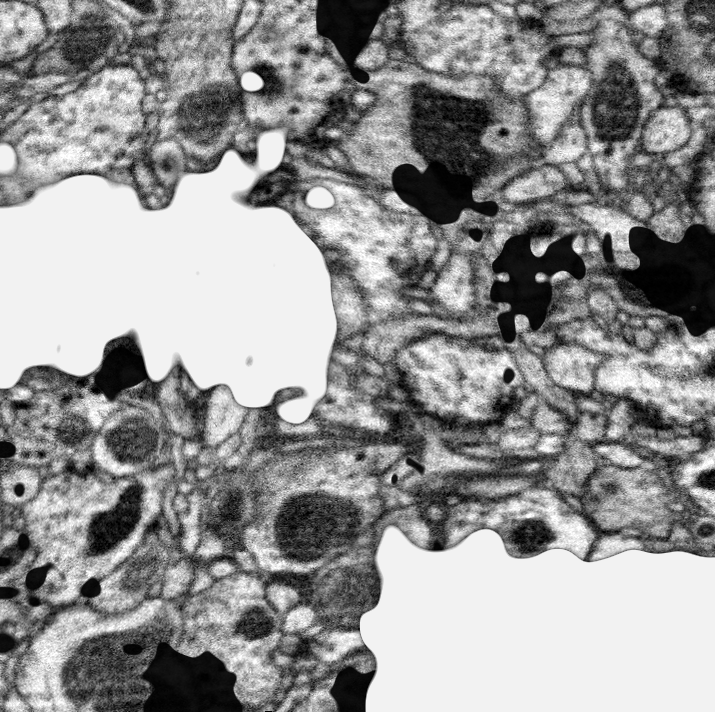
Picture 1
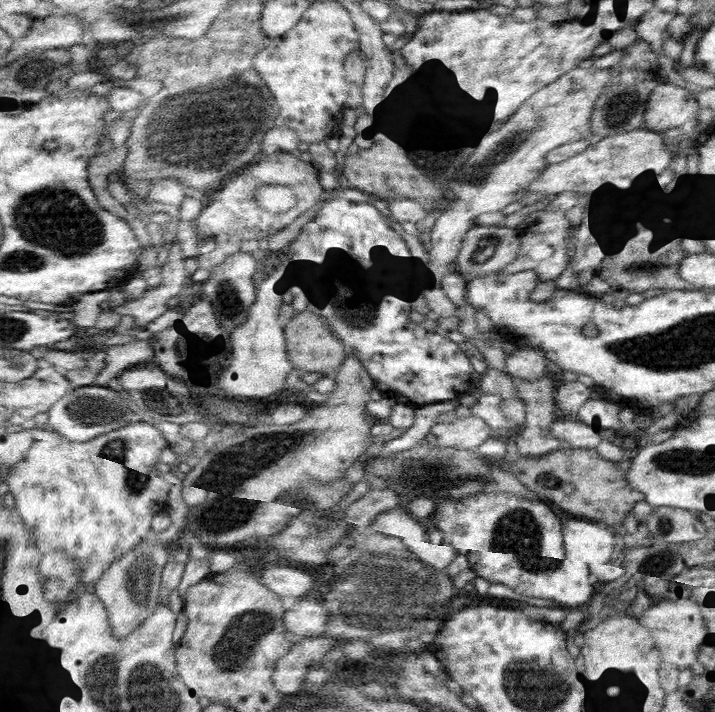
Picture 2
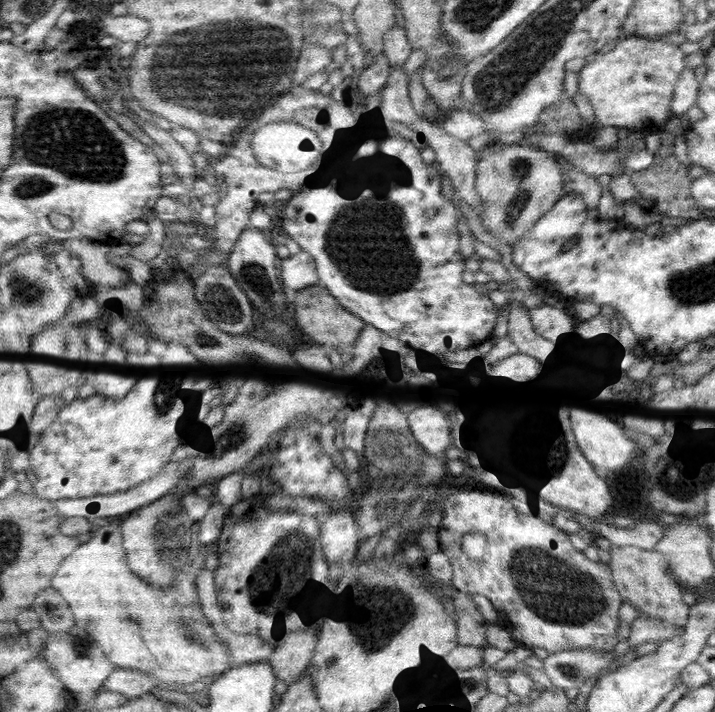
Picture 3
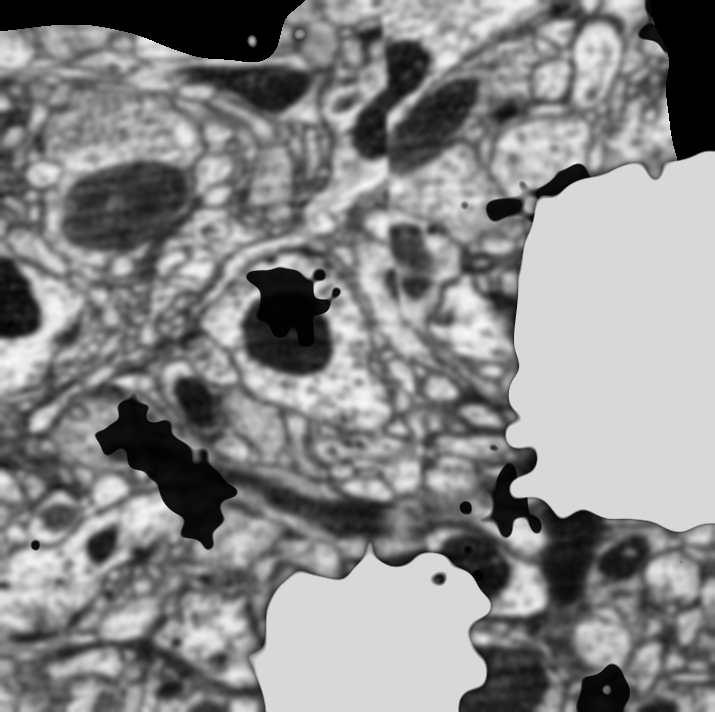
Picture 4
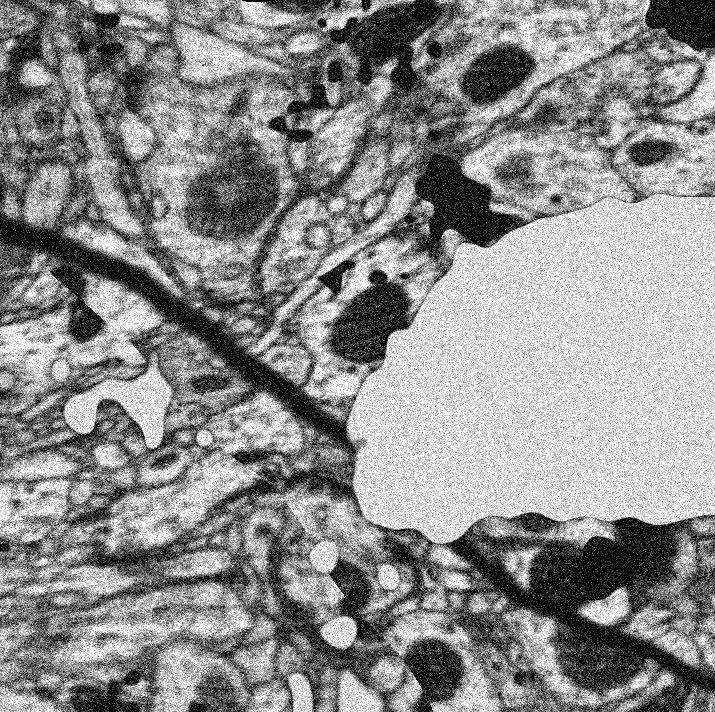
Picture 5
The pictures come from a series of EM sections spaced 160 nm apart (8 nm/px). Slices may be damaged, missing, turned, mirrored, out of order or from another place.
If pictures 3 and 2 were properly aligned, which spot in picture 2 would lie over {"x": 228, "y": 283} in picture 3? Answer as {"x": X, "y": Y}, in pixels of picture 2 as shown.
{"x": 208, "y": 332}

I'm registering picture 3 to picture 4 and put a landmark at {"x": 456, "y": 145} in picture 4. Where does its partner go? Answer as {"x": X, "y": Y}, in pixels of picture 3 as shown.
{"x": 553, "y": 73}

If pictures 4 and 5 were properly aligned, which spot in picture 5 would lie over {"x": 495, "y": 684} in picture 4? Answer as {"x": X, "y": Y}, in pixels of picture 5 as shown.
{"x": 591, "y": 652}

